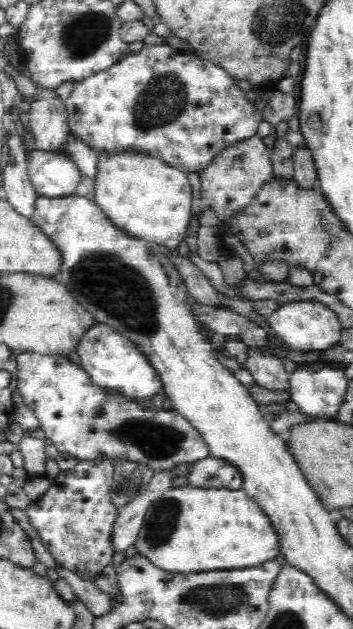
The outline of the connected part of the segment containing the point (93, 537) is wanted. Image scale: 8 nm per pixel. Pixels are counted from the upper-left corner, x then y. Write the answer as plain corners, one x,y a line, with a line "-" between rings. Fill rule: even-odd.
79,461
72,469
61,471
50,488
26,509
29,521
55,562
86,579
112,563
116,552
112,535
118,506
111,498
113,474
110,461

